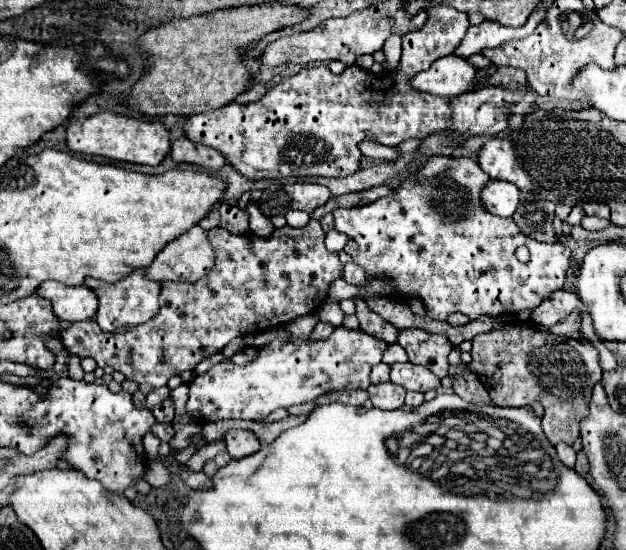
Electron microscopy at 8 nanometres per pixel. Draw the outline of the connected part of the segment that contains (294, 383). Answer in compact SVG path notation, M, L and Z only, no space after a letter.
M335 329L325 341L279 341L259 349L259 355L249 365L233 365L223 361L213 365L207 373L197 375L189 383L187 413L197 421L245 419L263 421L275 409L301 405L317 399L329 391L367 389L371 367L381 363L387 343L363 331Z

